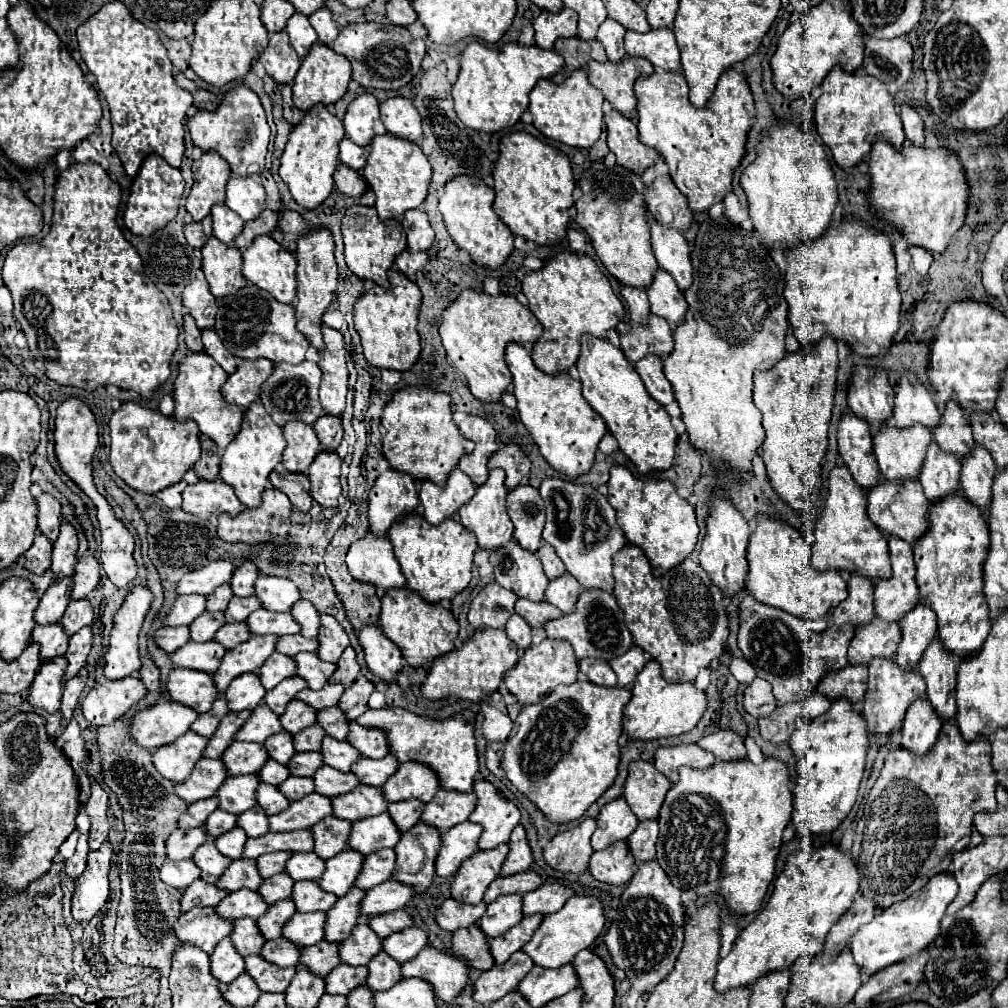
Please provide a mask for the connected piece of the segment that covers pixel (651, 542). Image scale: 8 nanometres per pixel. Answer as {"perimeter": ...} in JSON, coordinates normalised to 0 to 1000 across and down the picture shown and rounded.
{"perimeter":[[[608,462],[604,482],[604,500],[612,506],[612,518],[620,528],[622,538],[634,542],[652,571],[678,558],[691,540],[691,516],[688,502],[672,490],[672,484],[664,476],[638,476],[632,474],[620,462]]]}

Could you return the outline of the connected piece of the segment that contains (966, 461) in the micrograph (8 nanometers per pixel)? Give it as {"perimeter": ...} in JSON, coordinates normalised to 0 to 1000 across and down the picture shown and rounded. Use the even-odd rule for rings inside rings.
{"perimeter":[[[973,440],[963,444],[963,450],[953,456],[953,488],[959,496],[965,496],[973,506],[981,502],[981,490],[985,480],[985,470],[989,462],[981,446]]]}

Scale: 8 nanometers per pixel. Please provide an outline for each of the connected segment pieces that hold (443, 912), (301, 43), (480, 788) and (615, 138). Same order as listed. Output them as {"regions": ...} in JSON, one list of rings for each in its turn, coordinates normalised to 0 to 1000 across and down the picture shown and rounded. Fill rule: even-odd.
{"regions":[[[[443,891],[438,897],[438,901],[434,903],[434,917],[439,923],[451,925],[453,921],[461,921],[465,917],[475,915],[475,911],[481,907],[481,903],[483,903],[481,895],[477,895],[477,897],[463,897],[463,895],[451,893],[451,891]]],[[[291,14],[285,22],[285,34],[289,38],[289,44],[293,48],[293,52],[301,58],[307,48],[314,42],[314,32],[311,30],[311,26],[307,24],[305,16],[303,14]]],[[[479,772],[471,776],[471,788],[473,788],[473,800],[465,810],[465,813],[479,819],[475,841],[483,843],[505,835],[509,821],[517,813],[517,806],[511,800],[511,796],[499,792],[493,786],[493,782]]],[[[606,109],[600,113],[602,123],[602,145],[612,155],[612,163],[638,171],[642,165],[648,165],[656,155],[652,149],[644,147],[634,139],[632,123],[614,113],[612,109]]]]}

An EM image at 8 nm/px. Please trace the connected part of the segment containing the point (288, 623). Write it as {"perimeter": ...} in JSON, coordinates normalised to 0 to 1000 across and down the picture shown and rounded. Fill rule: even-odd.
{"perimeter":[[[253,605],[245,613],[247,625],[251,629],[275,629],[275,631],[285,631],[285,629],[295,629],[299,621],[293,617],[293,613],[287,607],[267,607],[267,605]]]}

